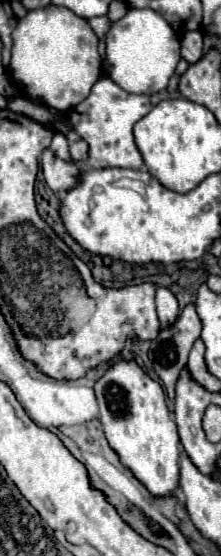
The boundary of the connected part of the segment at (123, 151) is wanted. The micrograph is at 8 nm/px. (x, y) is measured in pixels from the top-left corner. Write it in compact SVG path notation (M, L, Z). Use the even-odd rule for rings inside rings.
M102 76L94 86L90 96L74 106L68 112L68 120L72 122L72 128L88 142L88 162L94 168L142 168L144 160L142 154L134 142L132 128L134 124L150 112L150 96L146 94L128 94L120 90L108 76Z

